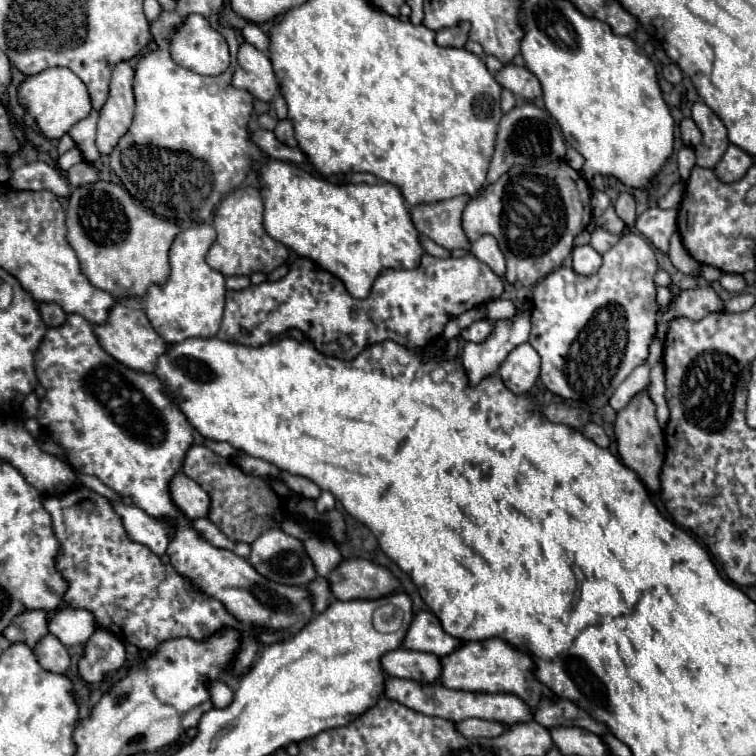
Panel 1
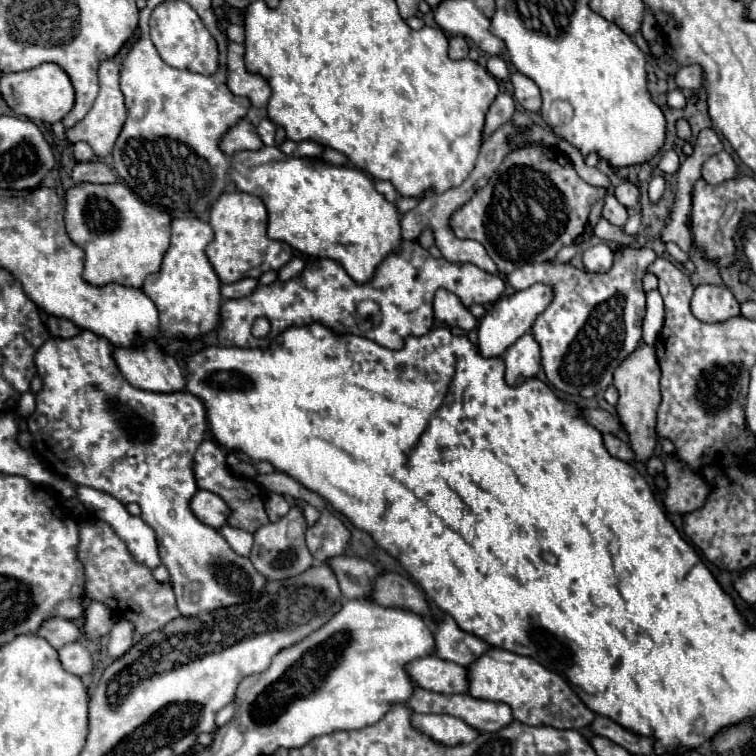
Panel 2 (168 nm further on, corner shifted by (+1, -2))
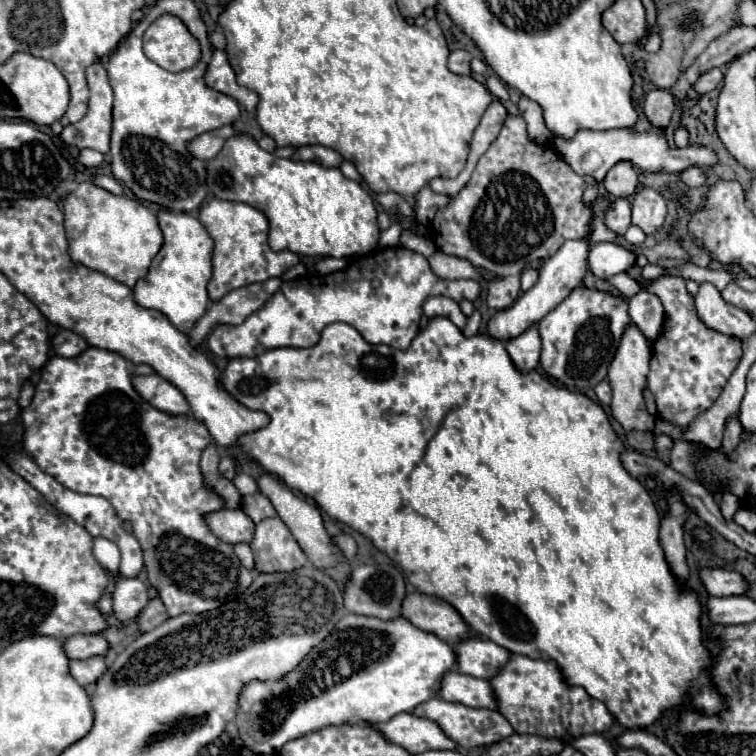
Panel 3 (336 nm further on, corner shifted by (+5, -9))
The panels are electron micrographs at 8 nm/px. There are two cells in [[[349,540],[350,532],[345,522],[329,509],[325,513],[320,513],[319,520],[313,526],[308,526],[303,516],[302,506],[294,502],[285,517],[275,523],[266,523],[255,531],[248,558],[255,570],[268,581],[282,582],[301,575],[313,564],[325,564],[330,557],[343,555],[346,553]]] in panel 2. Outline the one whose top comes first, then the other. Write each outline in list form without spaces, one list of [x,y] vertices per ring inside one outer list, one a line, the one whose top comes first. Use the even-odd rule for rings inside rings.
[[[293,503],[285,517],[273,523],[259,527],[254,533],[254,542],[248,558],[255,570],[268,581],[282,582],[285,579],[301,575],[314,564],[314,557],[306,545],[305,532],[308,529],[303,509],[299,503]]]
[[[327,509],[313,526],[308,526],[305,539],[314,564],[325,564],[330,557],[346,553],[350,532],[345,522]]]

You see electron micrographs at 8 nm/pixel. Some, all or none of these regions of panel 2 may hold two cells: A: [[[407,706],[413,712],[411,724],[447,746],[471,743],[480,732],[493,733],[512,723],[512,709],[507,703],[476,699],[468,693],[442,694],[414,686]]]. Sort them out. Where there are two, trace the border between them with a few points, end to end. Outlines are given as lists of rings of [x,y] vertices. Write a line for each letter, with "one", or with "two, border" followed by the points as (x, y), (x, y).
A: two, border (413, 712), (451, 714), (461, 718), (479, 732)

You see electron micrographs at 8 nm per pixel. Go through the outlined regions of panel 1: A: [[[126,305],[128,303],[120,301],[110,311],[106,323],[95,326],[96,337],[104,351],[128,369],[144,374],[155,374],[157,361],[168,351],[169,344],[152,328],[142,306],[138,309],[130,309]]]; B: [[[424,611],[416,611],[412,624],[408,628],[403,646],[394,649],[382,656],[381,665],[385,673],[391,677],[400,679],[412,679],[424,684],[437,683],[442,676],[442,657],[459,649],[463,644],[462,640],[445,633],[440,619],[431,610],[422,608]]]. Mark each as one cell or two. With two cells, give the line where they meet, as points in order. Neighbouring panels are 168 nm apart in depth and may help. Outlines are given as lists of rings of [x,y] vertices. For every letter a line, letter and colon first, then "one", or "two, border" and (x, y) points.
A: one
B: two, border (402, 646), (421, 652), (431, 652), (440, 658)

